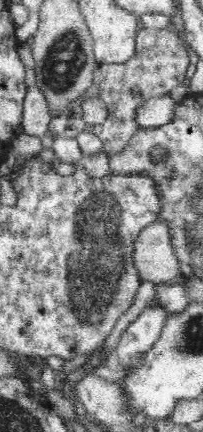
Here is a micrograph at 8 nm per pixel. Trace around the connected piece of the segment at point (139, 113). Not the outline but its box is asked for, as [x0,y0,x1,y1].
[133,95,174,130]

